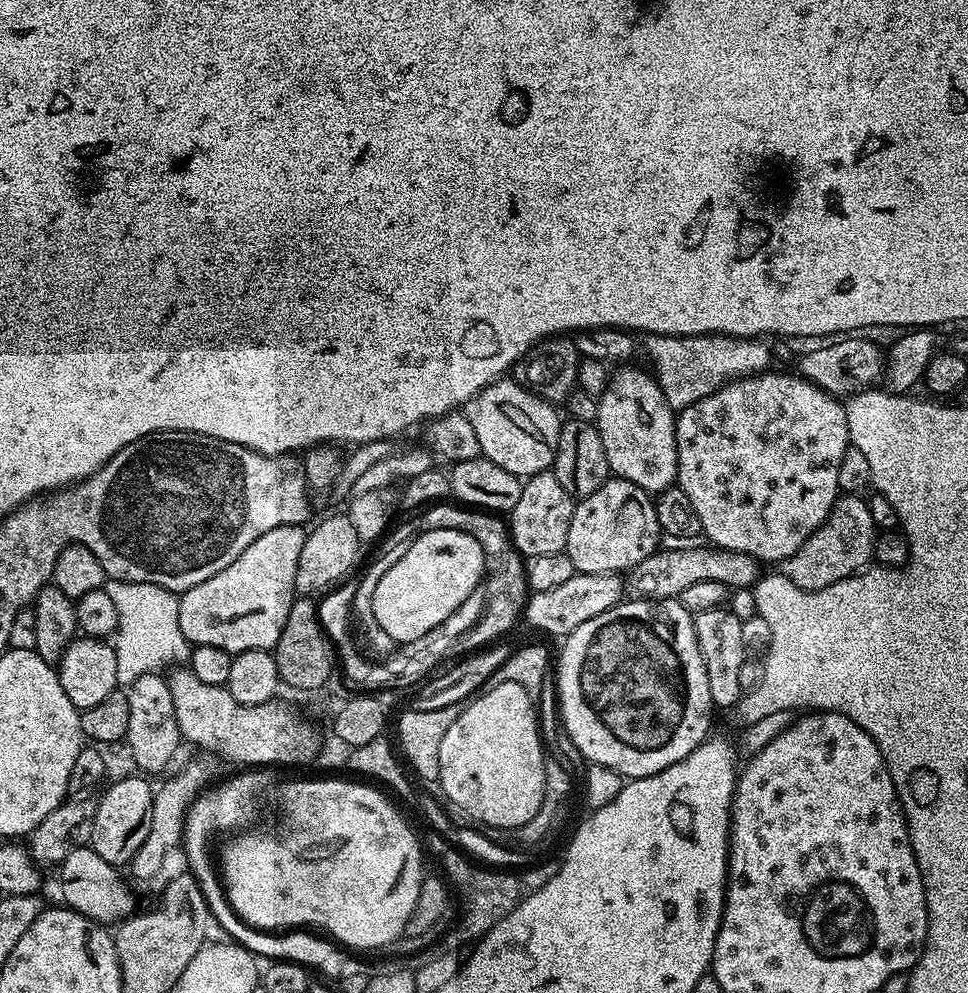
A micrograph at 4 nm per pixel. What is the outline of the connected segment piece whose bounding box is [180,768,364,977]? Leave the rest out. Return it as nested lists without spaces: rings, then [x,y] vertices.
[[[250,768],[222,783],[203,790],[197,795],[187,810],[184,822],[184,834],[181,840],[181,849],[184,850],[187,869],[194,876],[206,898],[209,915],[229,935],[235,943],[245,947],[257,957],[266,956],[268,960],[288,960],[295,964],[303,964],[304,967],[316,971],[319,975],[328,977],[346,977],[351,974],[360,974],[364,970],[363,964],[350,957],[339,945],[321,935],[306,931],[292,930],[289,932],[272,933],[261,929],[255,929],[245,923],[236,911],[230,906],[228,896],[224,892],[223,879],[211,852],[212,840],[220,832],[234,834],[251,829],[260,816],[262,806],[262,792],[272,782],[269,772],[264,768]]]

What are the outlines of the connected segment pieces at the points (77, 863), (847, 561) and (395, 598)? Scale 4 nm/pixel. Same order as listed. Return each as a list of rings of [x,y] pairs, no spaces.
[[[78,844],[72,848],[59,865],[58,872],[63,903],[73,912],[82,913],[93,923],[111,924],[110,922],[121,921],[137,911],[136,896],[120,878],[117,873],[119,871],[112,864],[103,861],[91,845]]]
[[[841,495],[823,526],[790,559],[783,561],[782,575],[802,590],[826,590],[826,586],[849,580],[873,563],[872,551],[877,535],[878,529],[870,516],[867,499],[864,496]]]
[[[430,530],[420,532],[417,540],[393,562],[387,565],[382,574],[382,580],[375,587],[373,614],[379,626],[386,630],[397,645],[415,645],[427,631],[434,630],[458,610],[458,606],[470,597],[472,591],[481,587],[486,575],[484,571],[484,555],[482,546],[478,546],[478,538],[470,538],[462,530]]]

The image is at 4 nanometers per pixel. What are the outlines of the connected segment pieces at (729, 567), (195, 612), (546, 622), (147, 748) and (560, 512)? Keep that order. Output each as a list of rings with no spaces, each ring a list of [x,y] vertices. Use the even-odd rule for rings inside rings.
[[[672,546],[676,548],[660,548],[657,552],[644,558],[638,566],[629,569],[629,572],[624,578],[624,592],[629,599],[643,599],[643,600],[668,600],[677,599],[682,590],[686,590],[687,587],[693,585],[695,582],[700,581],[714,581],[722,582],[728,586],[729,589],[735,590],[738,588],[753,587],[760,577],[760,564],[759,561],[753,559],[750,555],[738,554],[737,552],[730,552],[724,549],[717,549],[712,546],[703,546],[704,548],[688,548],[686,550],[680,550],[678,546]]]
[[[299,524],[266,530],[266,534],[250,542],[250,546],[246,546],[246,550],[242,550],[242,554],[238,554],[238,558],[234,558],[230,566],[226,566],[226,570],[183,592],[178,606],[178,622],[189,645],[218,646],[233,654],[259,648],[275,649],[282,634],[282,626],[286,626],[286,614],[290,614],[290,606],[297,595],[294,574],[298,574],[298,558],[302,554],[305,535],[305,529]]]
[[[582,572],[574,578],[569,578],[563,586],[558,586],[555,590],[532,592],[524,609],[523,619],[529,620],[540,632],[549,632],[552,636],[563,638],[578,626],[582,626],[582,622],[590,622],[590,618],[621,603],[621,600],[622,580],[619,575],[607,576]]]
[[[160,672],[142,674],[127,685],[128,701],[130,702],[130,726],[126,737],[126,745],[132,756],[140,760],[139,771],[160,772],[176,756],[182,745],[182,737],[178,728],[178,718],[174,712],[174,697],[170,695],[167,679]]]
[[[549,470],[527,477],[522,483],[522,498],[518,498],[518,506],[514,506],[510,513],[512,541],[521,556],[531,558],[564,551],[573,507],[574,498],[562,490],[562,482],[558,482],[555,472]]]

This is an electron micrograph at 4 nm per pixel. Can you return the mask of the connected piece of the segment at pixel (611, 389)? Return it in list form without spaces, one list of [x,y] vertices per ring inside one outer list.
[[[620,366],[609,375],[606,390],[600,395],[596,401],[596,419],[594,421],[596,428],[600,432],[602,438],[602,446],[606,450],[606,462],[613,477],[629,480],[638,485],[640,489],[649,494],[659,494],[673,487],[676,484],[676,467],[678,466],[678,450],[676,449],[676,416],[673,409],[667,404],[666,398],[660,389],[659,382],[651,371],[643,372],[640,368],[632,368],[636,366]]]

